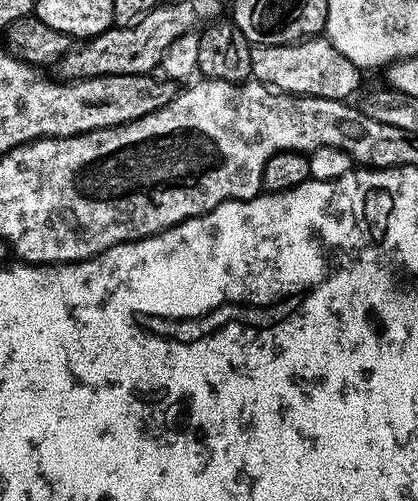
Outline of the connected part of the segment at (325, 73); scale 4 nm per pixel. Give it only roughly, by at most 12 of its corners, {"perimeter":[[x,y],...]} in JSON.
{"perimeter":[[327,37],[253,45],[251,77],[305,98],[348,97],[361,71]]}

